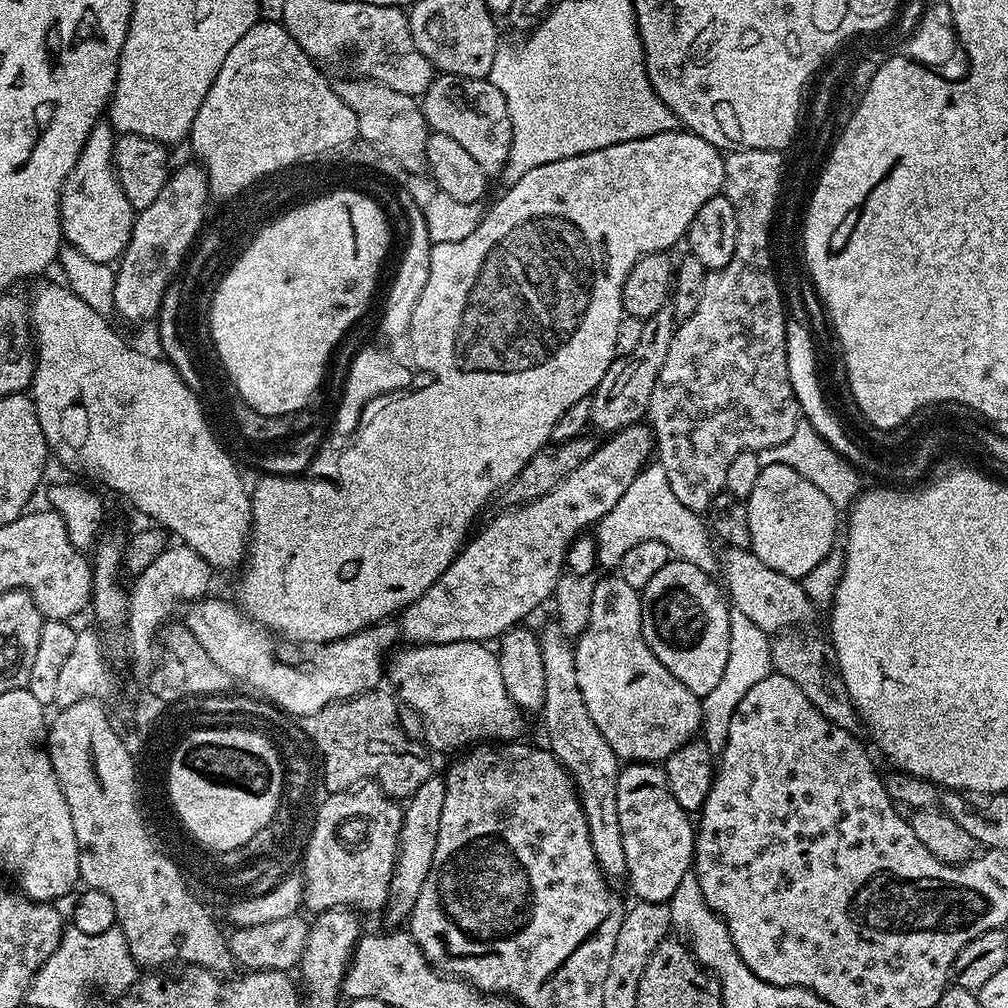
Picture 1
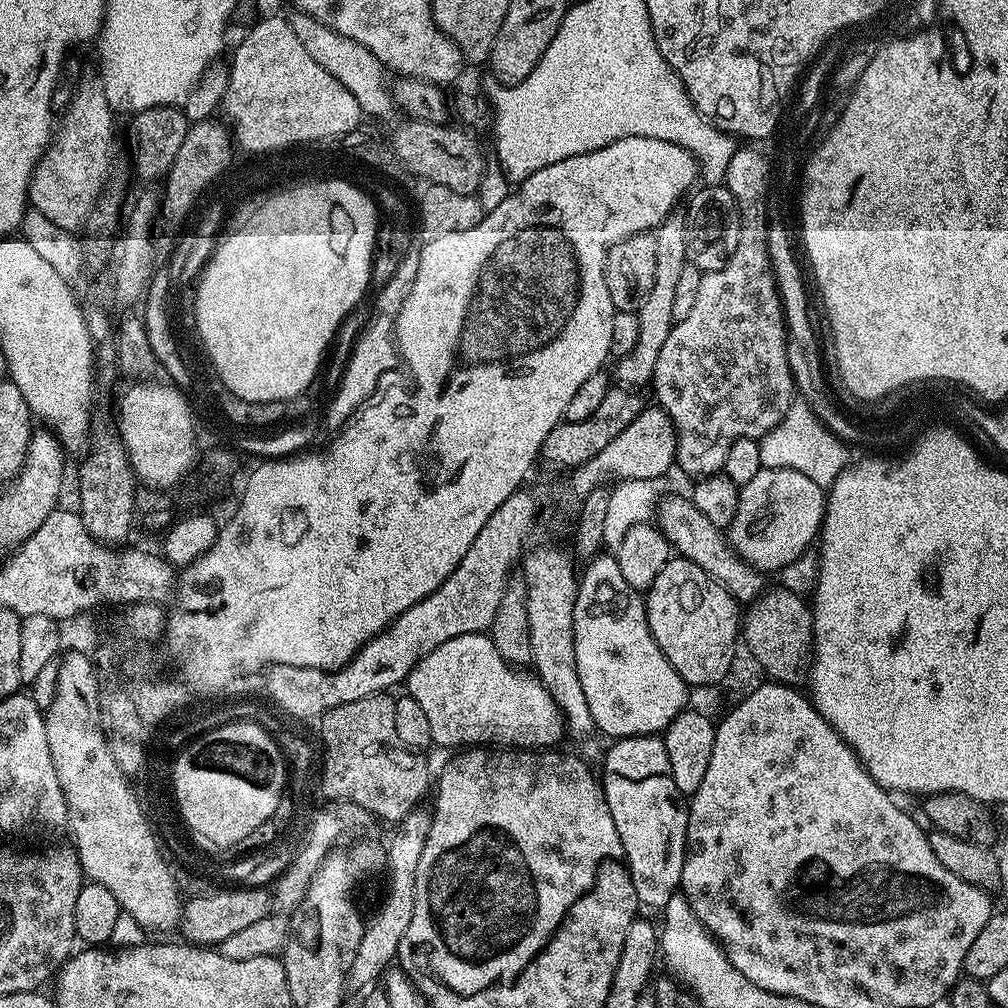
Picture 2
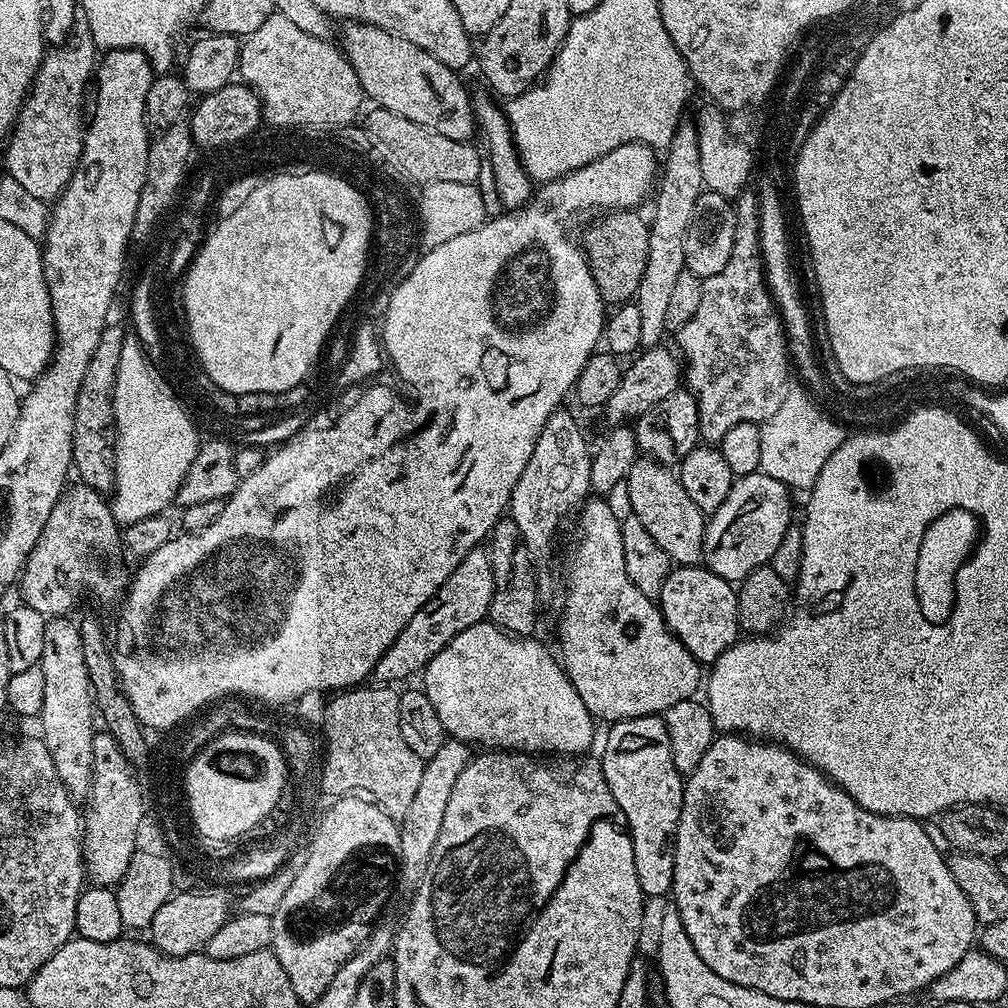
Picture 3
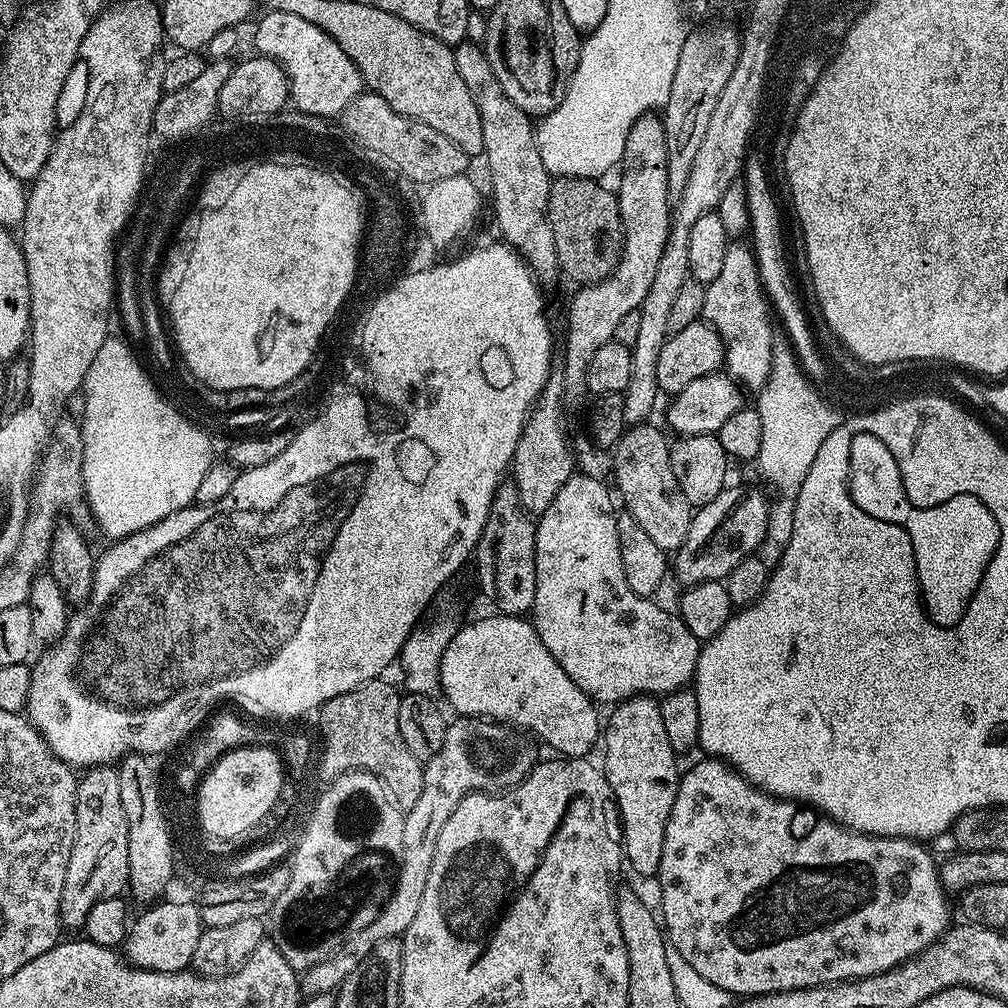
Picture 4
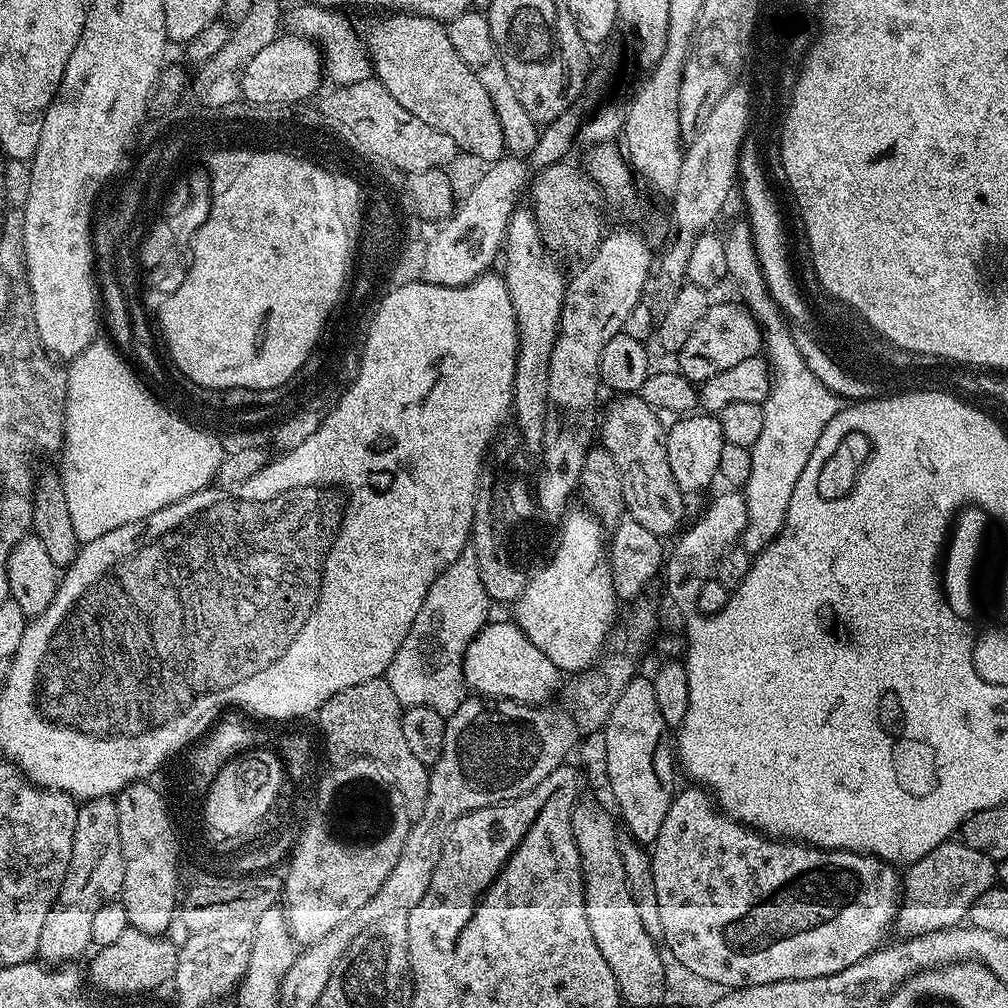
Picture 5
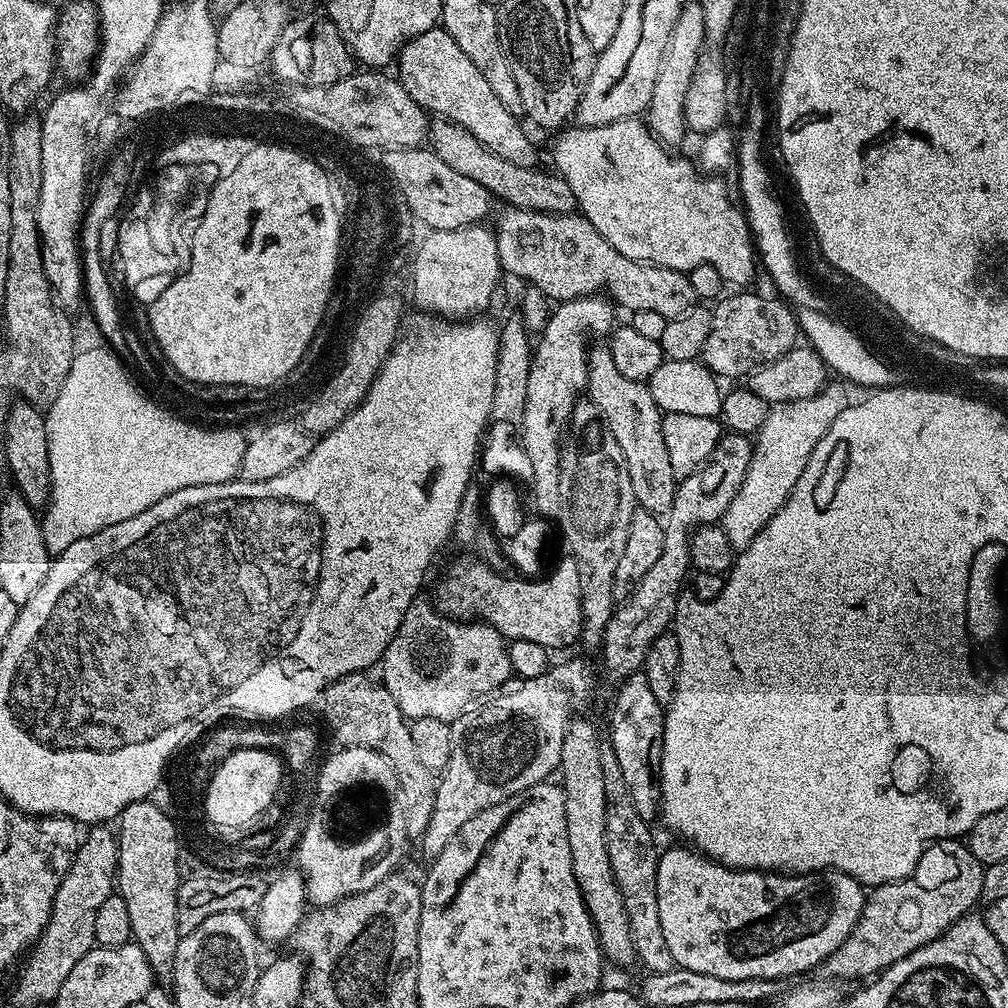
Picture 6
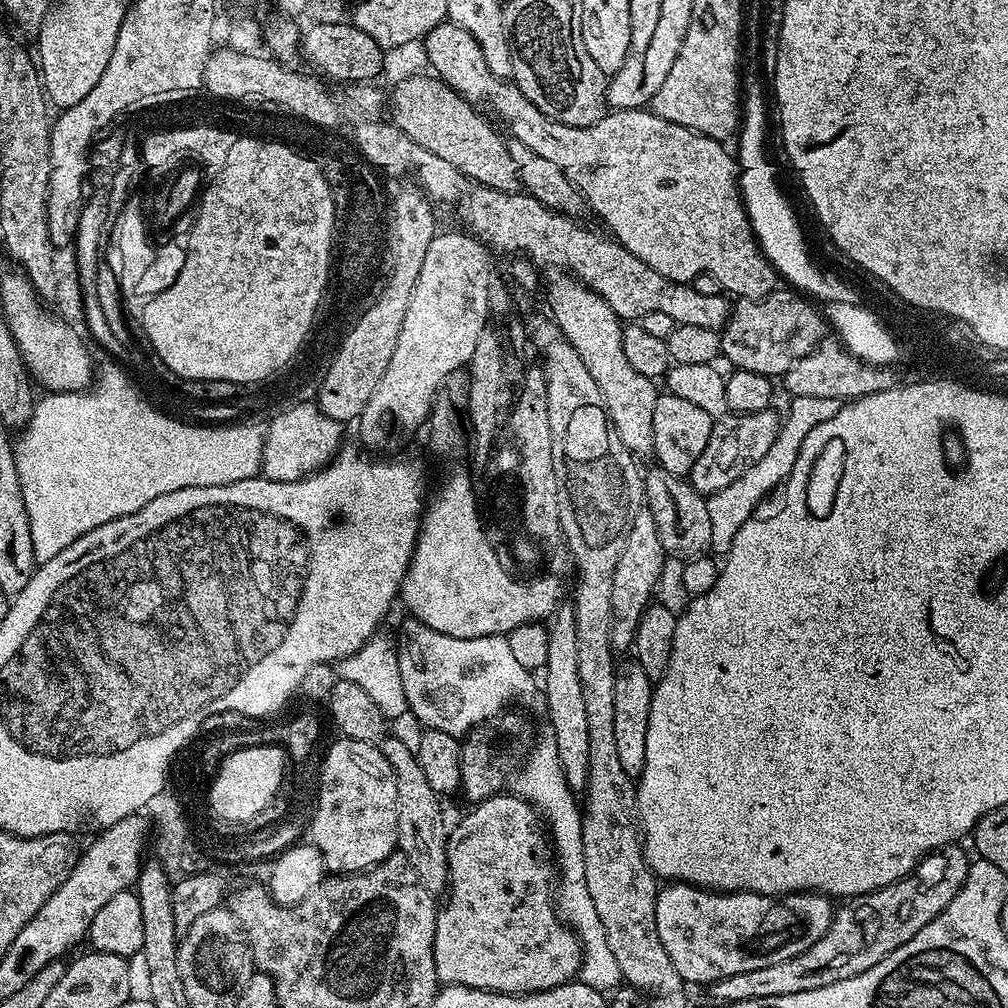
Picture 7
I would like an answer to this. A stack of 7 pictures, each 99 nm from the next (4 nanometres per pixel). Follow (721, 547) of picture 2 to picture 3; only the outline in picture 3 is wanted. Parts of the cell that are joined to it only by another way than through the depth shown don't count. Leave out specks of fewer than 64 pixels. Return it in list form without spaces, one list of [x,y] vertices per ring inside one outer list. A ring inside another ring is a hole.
[[[637,458],[629,467],[626,483],[628,497],[630,498],[631,515],[636,516],[638,522],[642,522],[642,526],[646,526],[646,531],[650,534],[650,538],[654,538],[654,542],[658,542],[658,546],[662,546],[662,550],[666,550],[666,554],[671,558],[673,565],[695,565],[701,559],[703,550],[706,514],[698,506],[694,506],[690,494],[686,494],[686,490],[682,490],[682,482],[679,475],[675,471],[669,470],[658,460]]]

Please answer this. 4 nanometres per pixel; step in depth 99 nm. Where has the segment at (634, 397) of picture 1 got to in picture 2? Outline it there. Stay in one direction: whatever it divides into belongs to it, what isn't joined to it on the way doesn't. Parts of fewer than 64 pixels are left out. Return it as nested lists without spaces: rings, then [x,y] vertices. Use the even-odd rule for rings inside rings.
[[[673,214],[664,219],[660,227],[655,229],[657,262],[654,269],[654,287],[650,290],[646,302],[642,302],[640,311],[636,313],[638,318],[638,342],[630,354],[619,357],[616,363],[616,376],[621,385],[633,390],[639,389],[639,384],[647,385],[654,374],[654,366],[658,362],[658,354],[662,351],[667,336],[670,335],[672,325],[676,323],[674,318],[674,293],[678,287],[682,266],[688,263],[686,252],[687,226],[685,217]]]

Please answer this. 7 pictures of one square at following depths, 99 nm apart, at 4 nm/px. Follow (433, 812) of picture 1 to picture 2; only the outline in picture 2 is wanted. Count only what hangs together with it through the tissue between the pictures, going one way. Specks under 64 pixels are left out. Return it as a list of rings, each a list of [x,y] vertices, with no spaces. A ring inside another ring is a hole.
[[[417,807],[410,814],[406,814],[406,818],[402,818],[396,825],[396,833],[392,836],[392,841],[388,844],[388,852],[386,848],[386,876],[388,872],[388,897],[384,900],[384,905],[381,906],[380,909],[377,910],[376,913],[371,913],[370,919],[365,923],[364,933],[362,934],[362,942],[358,946],[358,954],[354,958],[354,962],[350,966],[350,970],[348,971],[348,988],[354,990],[354,988],[364,988],[367,989],[369,986],[367,984],[372,984],[376,979],[379,978],[380,975],[383,974],[384,971],[388,968],[388,963],[393,963],[396,960],[396,951],[398,950],[398,946],[402,942],[402,934],[406,934],[406,926],[410,926],[410,917],[414,915],[414,898],[416,897],[416,875],[418,874],[418,862],[422,858],[422,846],[426,846],[426,834],[430,834],[430,826],[432,825],[432,814],[431,811],[425,810],[423,812],[423,807]]]

